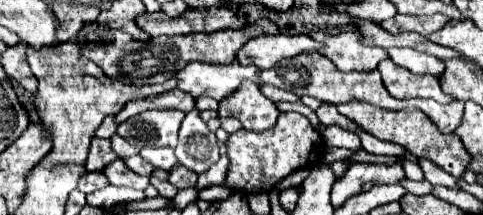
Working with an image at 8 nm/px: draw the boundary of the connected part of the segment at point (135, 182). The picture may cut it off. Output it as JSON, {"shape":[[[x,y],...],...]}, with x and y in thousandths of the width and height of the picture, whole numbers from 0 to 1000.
{"shape":[[[240,740],[232,749],[232,767],[219,767],[215,786],[215,814],[224,823],[228,860],[240,860],[240,870],[273,870],[273,879],[302,879],[311,851],[306,851],[306,823],[294,823],[294,814],[282,814],[273,805],[253,740]]]}

